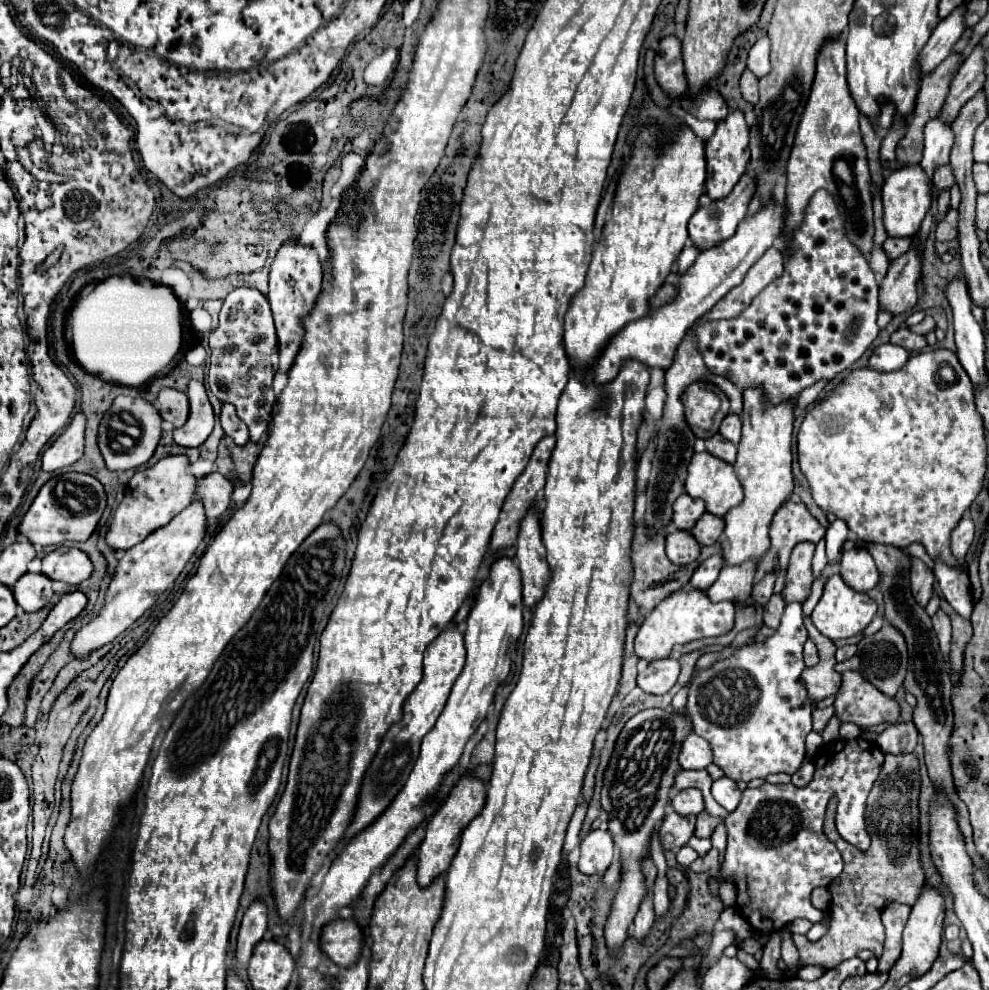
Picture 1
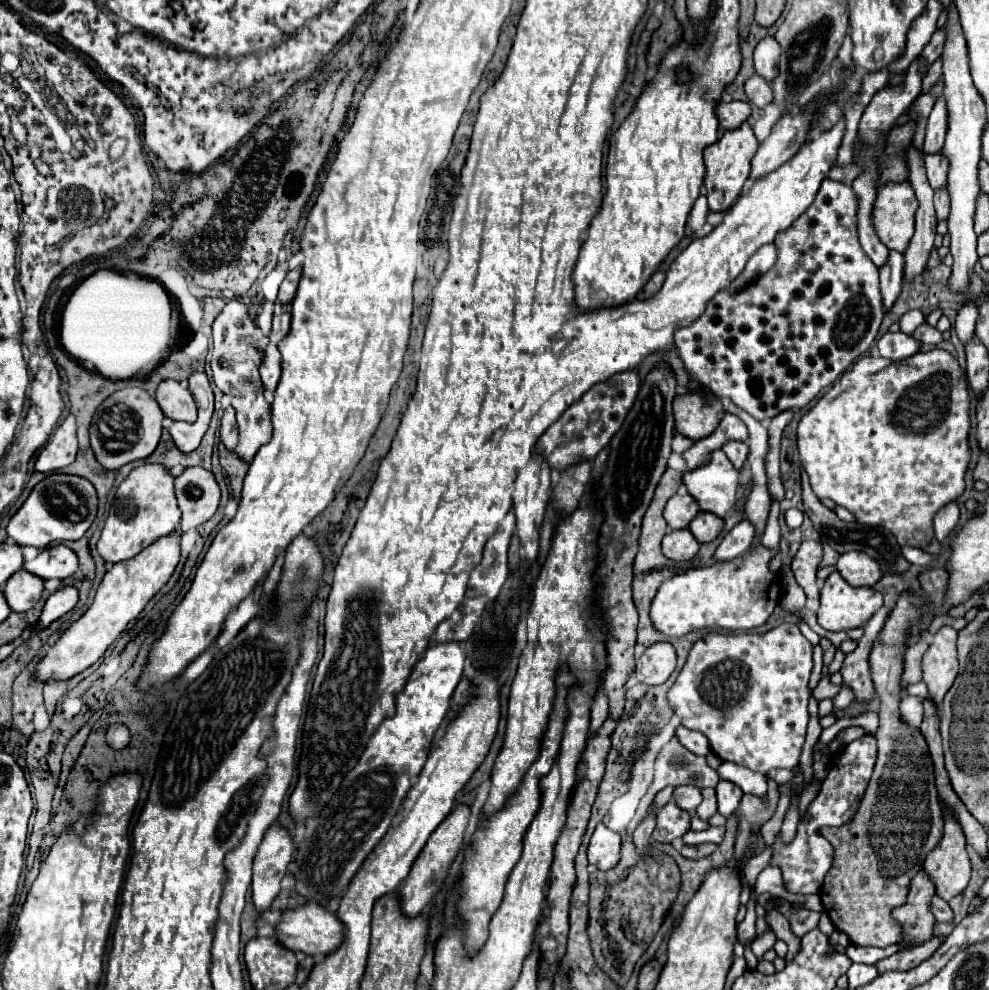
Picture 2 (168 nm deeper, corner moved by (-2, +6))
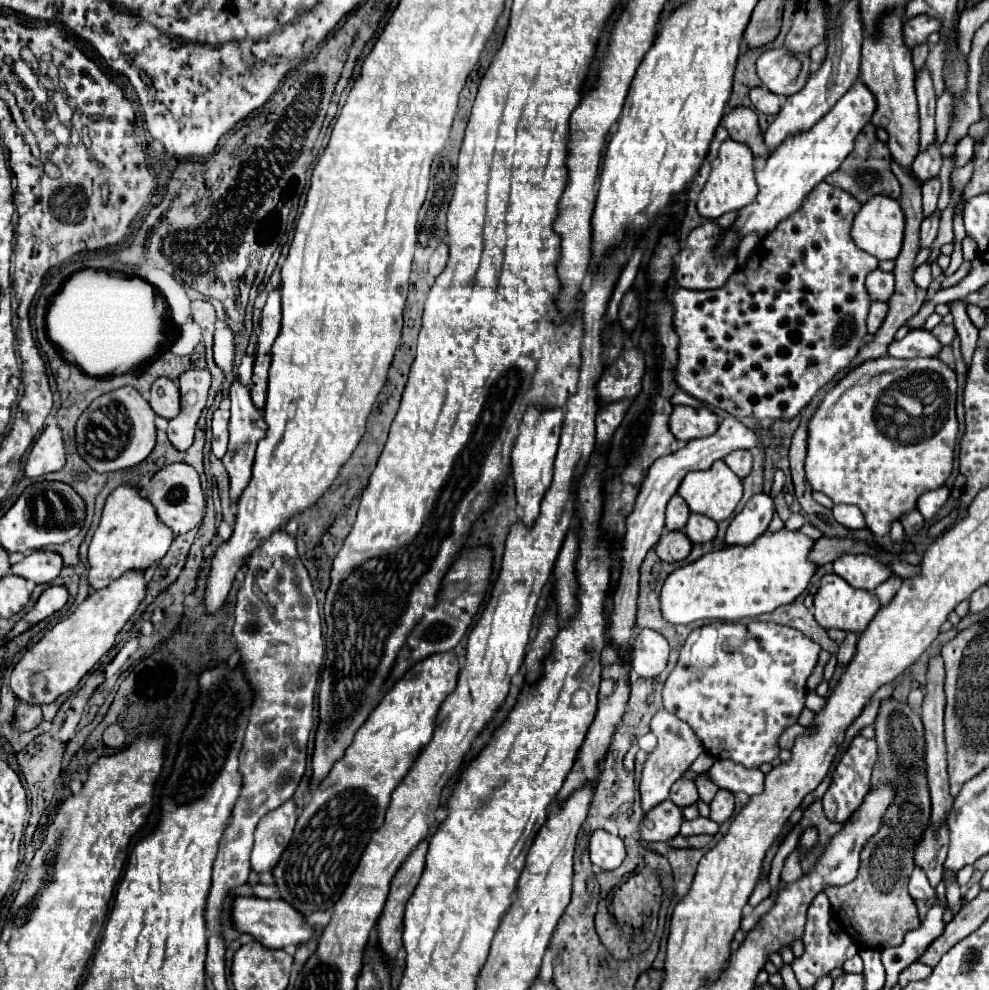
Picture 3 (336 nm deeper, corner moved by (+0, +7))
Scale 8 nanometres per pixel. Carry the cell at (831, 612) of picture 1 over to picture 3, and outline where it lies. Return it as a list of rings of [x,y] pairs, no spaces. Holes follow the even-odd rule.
[[[825,574],[821,578],[819,590],[815,594],[815,620],[825,630],[839,628],[845,632],[863,632],[867,628],[867,624],[871,622],[871,618],[879,612],[879,608],[881,608],[881,604],[879,604],[879,598],[875,592],[857,590],[857,588],[849,586],[837,574]]]

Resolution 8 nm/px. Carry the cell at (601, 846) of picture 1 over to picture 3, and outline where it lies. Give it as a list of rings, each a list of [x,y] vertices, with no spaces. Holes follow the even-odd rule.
[[[595,830],[589,842],[591,862],[603,870],[615,870],[625,858],[625,844],[619,836],[605,830]]]

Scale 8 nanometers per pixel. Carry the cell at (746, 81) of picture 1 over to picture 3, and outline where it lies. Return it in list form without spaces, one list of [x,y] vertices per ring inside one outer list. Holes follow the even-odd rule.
[[[753,88],[751,90],[751,102],[753,106],[763,112],[763,114],[771,114],[775,116],[779,110],[781,110],[781,102],[777,98],[777,94],[771,94],[769,90],[765,88]]]

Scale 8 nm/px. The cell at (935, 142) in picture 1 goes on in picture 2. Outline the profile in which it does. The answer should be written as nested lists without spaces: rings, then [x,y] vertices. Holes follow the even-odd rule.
[[[943,151],[925,155],[925,169],[927,169],[927,179],[929,179],[933,189],[939,189],[939,187],[943,187],[947,183],[949,159],[945,157]]]

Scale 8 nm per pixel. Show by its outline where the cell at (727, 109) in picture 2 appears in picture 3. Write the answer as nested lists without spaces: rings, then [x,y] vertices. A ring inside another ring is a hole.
[[[733,108],[723,118],[721,124],[727,128],[729,136],[735,142],[747,144],[753,150],[753,156],[755,158],[767,158],[769,156],[771,150],[763,142],[763,132],[759,128],[755,110],[751,110],[751,108]]]

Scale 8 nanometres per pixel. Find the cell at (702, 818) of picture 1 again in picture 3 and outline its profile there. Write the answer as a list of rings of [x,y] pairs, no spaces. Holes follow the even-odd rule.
[[[699,774],[697,776],[697,780],[695,780],[695,784],[697,784],[697,790],[699,790],[699,798],[703,800],[703,802],[711,802],[711,798],[717,794],[717,784],[707,776],[707,774]]]

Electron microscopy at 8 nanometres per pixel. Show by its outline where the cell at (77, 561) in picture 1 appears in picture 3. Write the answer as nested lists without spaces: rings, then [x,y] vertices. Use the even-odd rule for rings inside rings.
[[[35,550],[29,556],[25,556],[21,562],[13,564],[9,572],[25,580],[33,580],[37,584],[49,584],[59,576],[61,568],[63,568],[63,560],[59,554],[49,550]]]

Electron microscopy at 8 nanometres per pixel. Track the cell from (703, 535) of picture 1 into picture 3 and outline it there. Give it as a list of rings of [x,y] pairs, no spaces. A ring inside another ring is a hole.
[[[691,514],[689,522],[685,524],[685,534],[693,544],[705,544],[715,538],[717,522],[711,518],[703,518],[701,514]]]

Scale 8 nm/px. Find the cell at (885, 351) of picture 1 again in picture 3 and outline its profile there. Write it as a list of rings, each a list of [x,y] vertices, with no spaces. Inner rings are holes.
[[[911,330],[903,340],[895,340],[889,346],[889,356],[893,358],[917,358],[917,356],[937,356],[943,344],[927,330]]]

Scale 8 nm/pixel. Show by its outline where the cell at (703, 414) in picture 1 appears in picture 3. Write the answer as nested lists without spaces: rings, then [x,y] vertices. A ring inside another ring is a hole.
[[[675,406],[669,418],[669,428],[677,440],[689,442],[695,438],[711,436],[719,428],[719,416],[705,406]]]

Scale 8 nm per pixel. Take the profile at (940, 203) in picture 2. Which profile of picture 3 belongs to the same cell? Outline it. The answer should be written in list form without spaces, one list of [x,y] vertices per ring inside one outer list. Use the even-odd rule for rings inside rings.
[[[935,212],[935,214],[931,214],[929,218],[923,220],[921,234],[919,234],[921,236],[921,248],[929,248],[931,246],[931,242],[937,236],[937,228],[939,228],[939,212]]]

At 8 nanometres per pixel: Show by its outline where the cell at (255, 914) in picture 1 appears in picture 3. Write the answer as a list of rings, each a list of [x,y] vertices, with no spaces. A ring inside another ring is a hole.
[[[293,800],[283,802],[279,808],[267,812],[255,830],[255,846],[251,852],[251,868],[253,872],[271,872],[277,858],[287,848],[297,814],[297,806]]]

